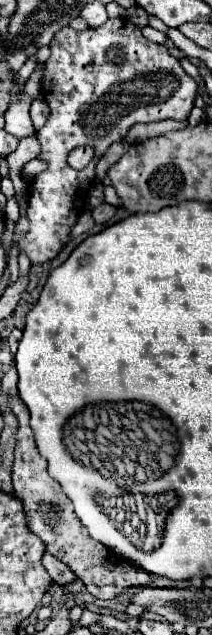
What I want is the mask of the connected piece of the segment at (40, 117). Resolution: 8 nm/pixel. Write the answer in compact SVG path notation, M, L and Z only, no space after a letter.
M35 99L31 105L30 117L33 127L39 131L39 127L43 127L47 123L49 117L49 107L44 99Z

